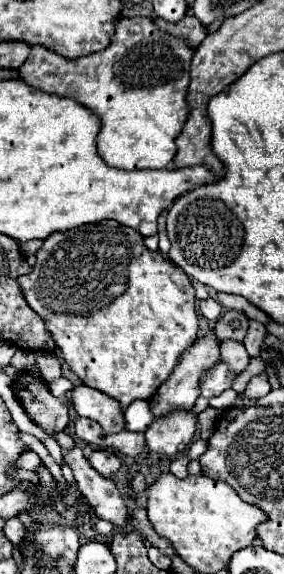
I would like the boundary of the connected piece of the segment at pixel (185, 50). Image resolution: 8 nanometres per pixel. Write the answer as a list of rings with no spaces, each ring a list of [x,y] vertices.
[[[121,17],[115,23],[113,41],[107,49],[77,59],[65,59],[43,45],[33,45],[27,61],[19,67],[19,75],[25,83],[29,83],[35,89],[57,97],[71,97],[95,115],[99,115],[101,131],[97,135],[97,151],[107,165],[129,171],[165,169],[177,153],[175,137],[181,133],[189,113],[185,91],[189,85],[191,57],[193,49],[189,45],[185,45],[169,33],[159,31],[149,17]]]

